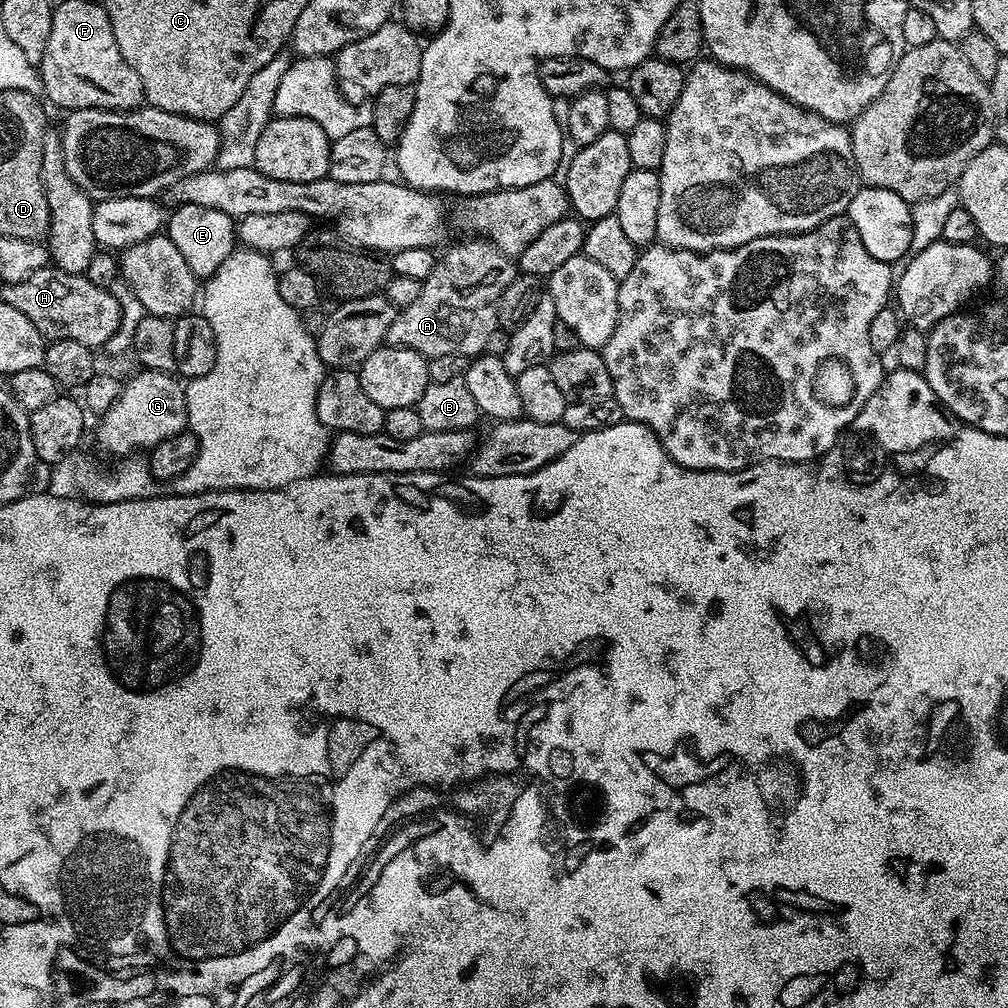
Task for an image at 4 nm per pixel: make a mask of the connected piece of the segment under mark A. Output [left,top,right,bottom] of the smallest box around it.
[387,238,518,358]

